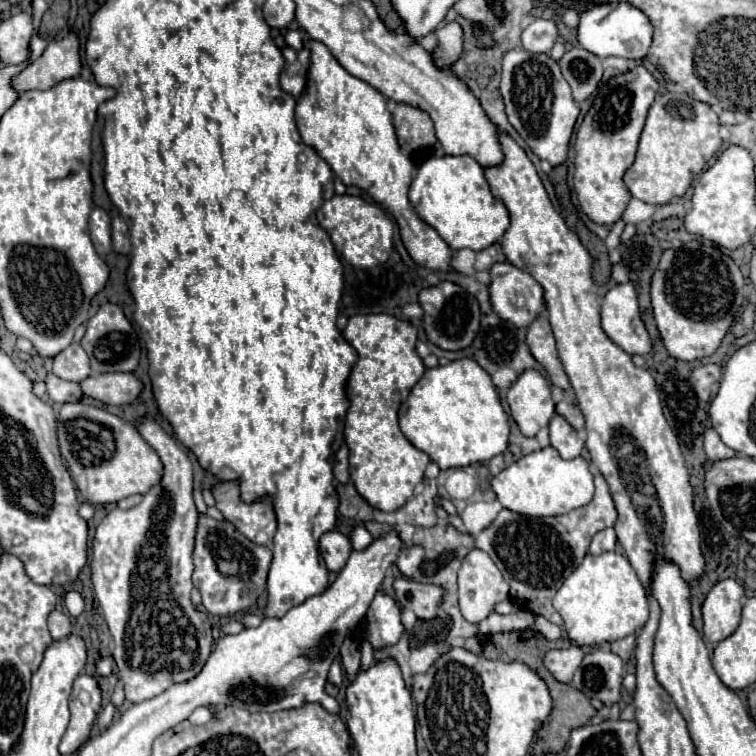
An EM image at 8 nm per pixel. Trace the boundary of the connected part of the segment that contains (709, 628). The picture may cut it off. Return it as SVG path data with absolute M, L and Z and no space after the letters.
M735 579L719 581L705 597L703 613L703 633L715 645L727 639L741 621L743 587Z

